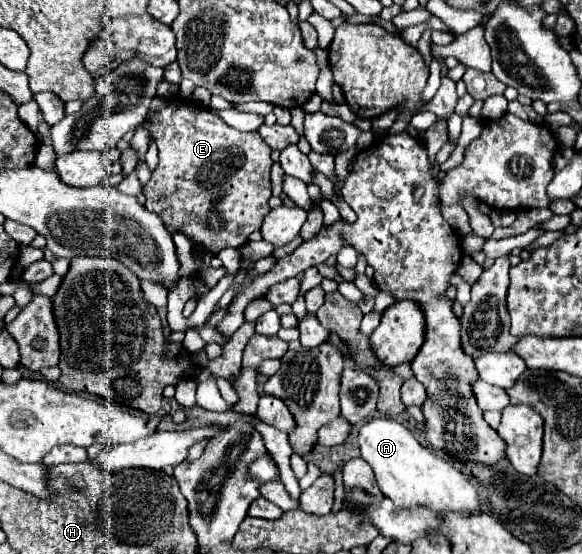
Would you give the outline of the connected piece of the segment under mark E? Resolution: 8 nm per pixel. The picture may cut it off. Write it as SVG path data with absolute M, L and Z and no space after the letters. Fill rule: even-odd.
M155 96L147 118L149 138L159 150L159 164L143 188L145 208L159 214L171 234L183 232L191 244L211 252L213 256L223 248L241 248L247 244L247 236L259 230L263 216L271 210L267 204L271 198L271 148L259 140L259 132L239 132L227 126L209 108L199 108L193 101L190 103L180 97L165 100Z

